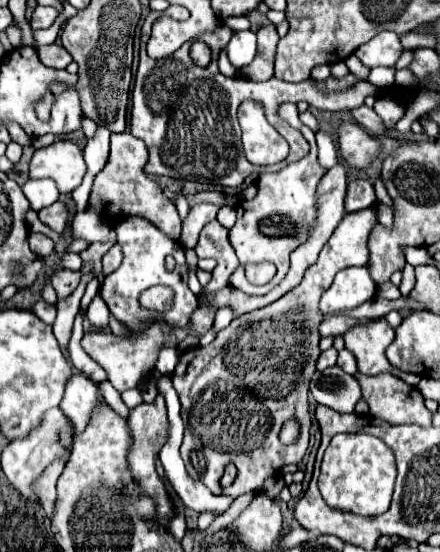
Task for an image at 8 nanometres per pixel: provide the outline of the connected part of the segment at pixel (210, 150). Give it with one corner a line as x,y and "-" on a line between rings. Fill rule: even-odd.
218,22
212,34
202,34
204,42
212,50
212,62
208,68
200,68
190,58
192,42
180,46
172,56
162,60
152,60
146,54
148,36
142,32
140,38
140,66
136,72
136,82
132,90
132,108
128,130
132,136
144,140
150,158
146,164
146,174
162,174
180,180
196,180
208,184
220,184
228,188
238,188
244,184
244,178
250,174
262,172
260,166
250,164
244,158
244,150
240,146
240,126
236,118
238,106
252,98
264,104
264,112
270,124
286,138
290,144
290,152
286,156
288,162
300,160
308,154
308,142
294,128
288,128
286,122
276,116
276,110
282,102
300,102
306,100
310,106
320,110
354,110
364,104
368,94
376,94
376,86
368,82
356,82
344,90
328,92
320,90
314,80
304,80
300,84
288,84
276,76
266,82
252,82
248,78
226,78
218,70
218,54
226,46
226,40
232,38
234,30

